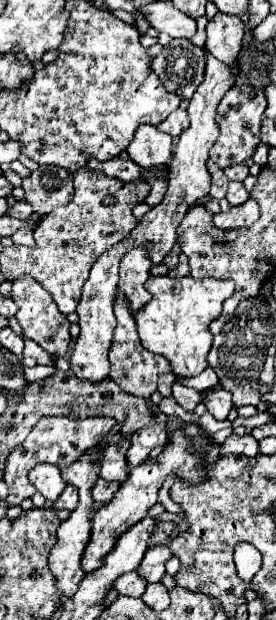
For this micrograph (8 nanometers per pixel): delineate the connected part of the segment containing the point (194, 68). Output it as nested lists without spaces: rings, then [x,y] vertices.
[[[175,39],[171,45],[163,47],[151,63],[151,69],[157,73],[165,89],[177,93],[183,99],[191,99],[195,87],[203,81],[205,75],[205,51],[193,47],[185,39]]]

